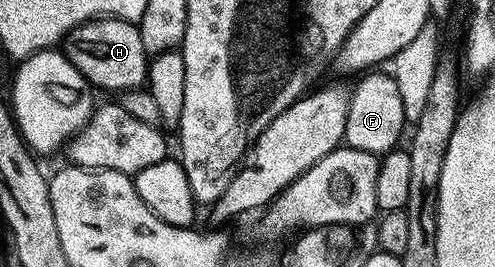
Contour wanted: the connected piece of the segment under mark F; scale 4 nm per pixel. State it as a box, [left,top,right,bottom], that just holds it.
[344,69,406,157]

